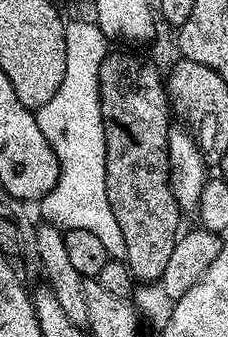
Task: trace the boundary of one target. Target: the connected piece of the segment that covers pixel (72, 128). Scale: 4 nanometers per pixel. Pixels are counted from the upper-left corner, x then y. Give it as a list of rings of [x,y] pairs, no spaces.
[[[92,19],[69,20],[65,25],[67,66],[59,90],[43,107],[36,109],[39,130],[59,158],[59,182],[39,201],[39,208],[46,221],[55,227],[86,228],[103,242],[103,250],[111,258],[125,254],[123,230],[115,222],[111,202],[107,198],[107,150],[105,127],[101,117],[101,63],[105,61],[111,44]]]

